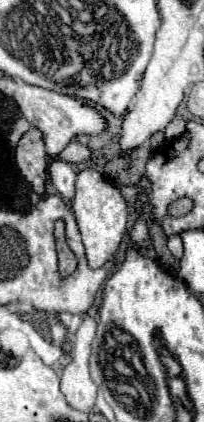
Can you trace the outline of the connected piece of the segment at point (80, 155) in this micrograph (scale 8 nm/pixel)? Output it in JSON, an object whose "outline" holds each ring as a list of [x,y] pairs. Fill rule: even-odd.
{"outline":[[[71,141],[71,143],[63,149],[61,159],[67,161],[67,163],[83,163],[85,159],[89,159],[89,155],[91,155],[91,149],[89,149],[89,147],[85,147],[85,145],[77,143],[77,141]]]}

